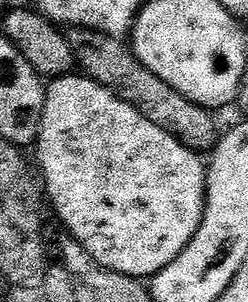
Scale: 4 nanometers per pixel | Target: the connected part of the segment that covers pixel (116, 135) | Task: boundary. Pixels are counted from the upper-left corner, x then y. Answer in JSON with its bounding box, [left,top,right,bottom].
[37,75,207,279]

